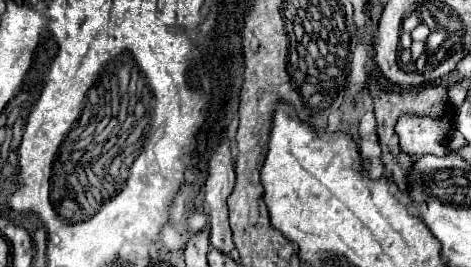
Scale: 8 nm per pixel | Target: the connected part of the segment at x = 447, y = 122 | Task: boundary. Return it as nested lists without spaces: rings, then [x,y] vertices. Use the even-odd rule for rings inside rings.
[[[451,114],[441,120],[427,116],[401,116],[395,132],[399,134],[401,150],[407,154],[445,154],[447,138],[453,128]]]

